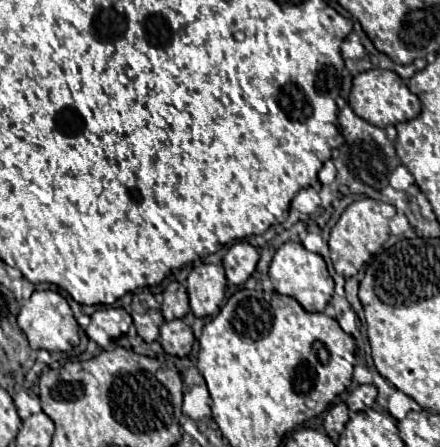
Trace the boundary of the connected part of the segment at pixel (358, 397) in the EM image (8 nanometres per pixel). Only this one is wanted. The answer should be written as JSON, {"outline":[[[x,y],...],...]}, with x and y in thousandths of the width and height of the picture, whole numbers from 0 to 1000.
{"outline":[[[809,861],[795,875],[786,906],[795,919],[825,919],[850,906],[857,884],[859,875],[850,861]]]}

